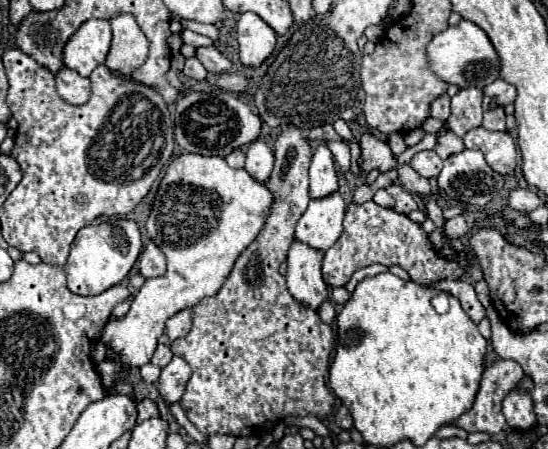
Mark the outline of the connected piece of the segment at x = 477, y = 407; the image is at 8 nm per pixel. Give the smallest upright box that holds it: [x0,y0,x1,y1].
[455,359,523,433]

